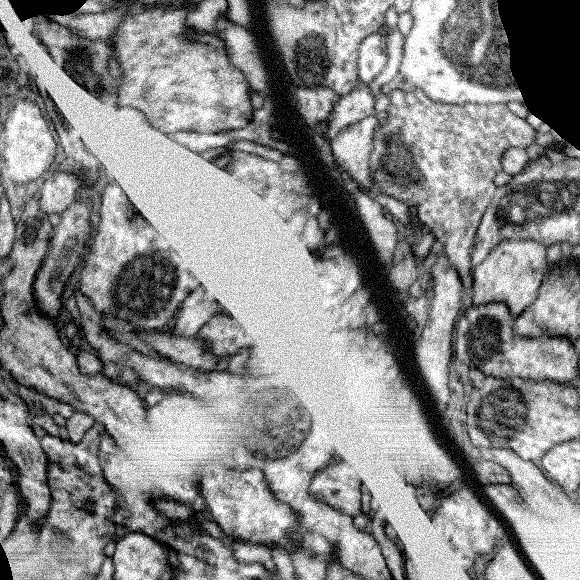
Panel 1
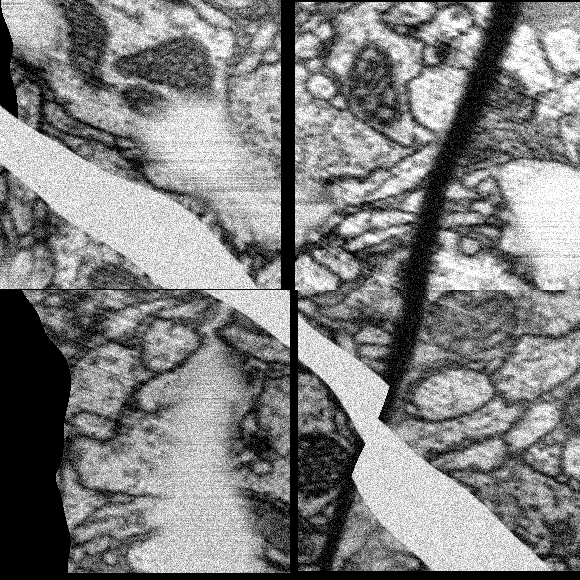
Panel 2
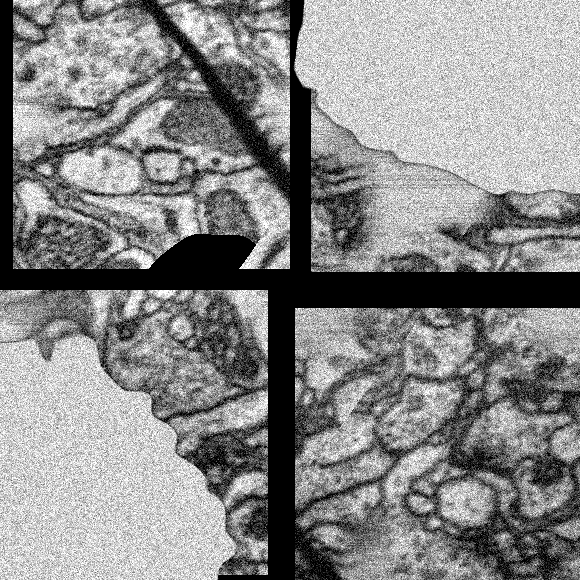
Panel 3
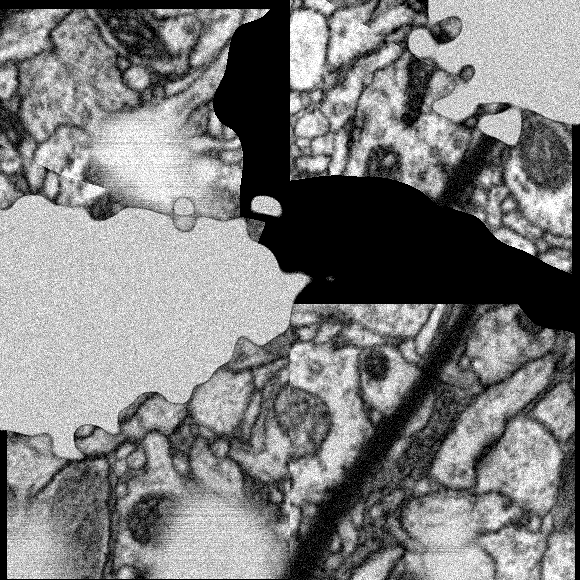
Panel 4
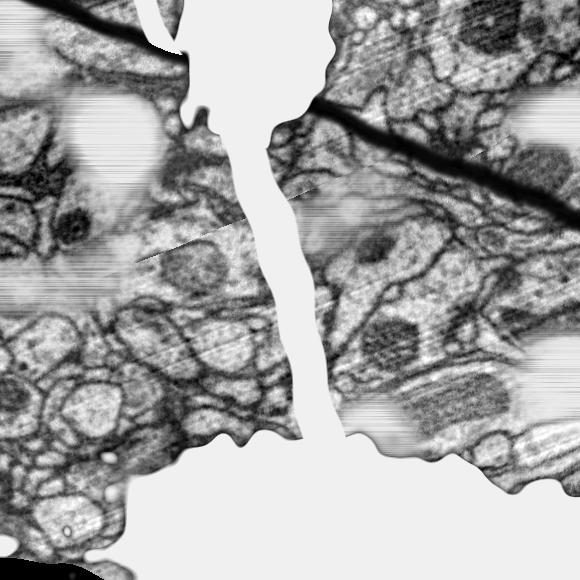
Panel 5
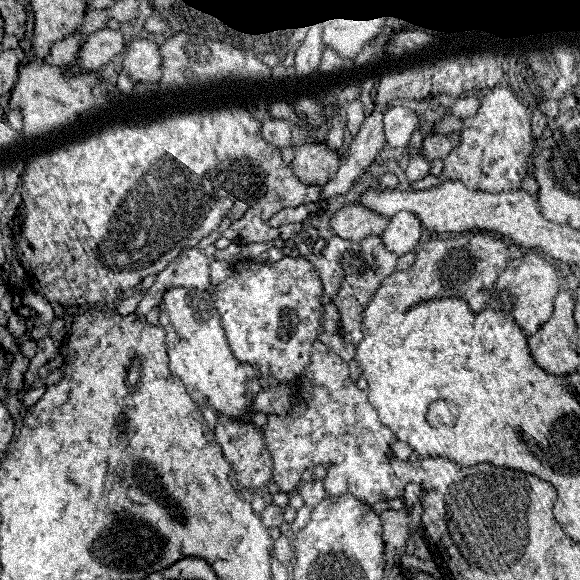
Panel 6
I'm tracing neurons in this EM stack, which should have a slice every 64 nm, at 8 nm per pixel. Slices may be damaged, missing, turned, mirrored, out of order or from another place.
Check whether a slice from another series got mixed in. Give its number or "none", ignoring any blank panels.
6

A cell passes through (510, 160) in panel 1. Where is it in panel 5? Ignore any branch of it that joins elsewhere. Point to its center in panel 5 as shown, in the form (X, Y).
(366, 18)

